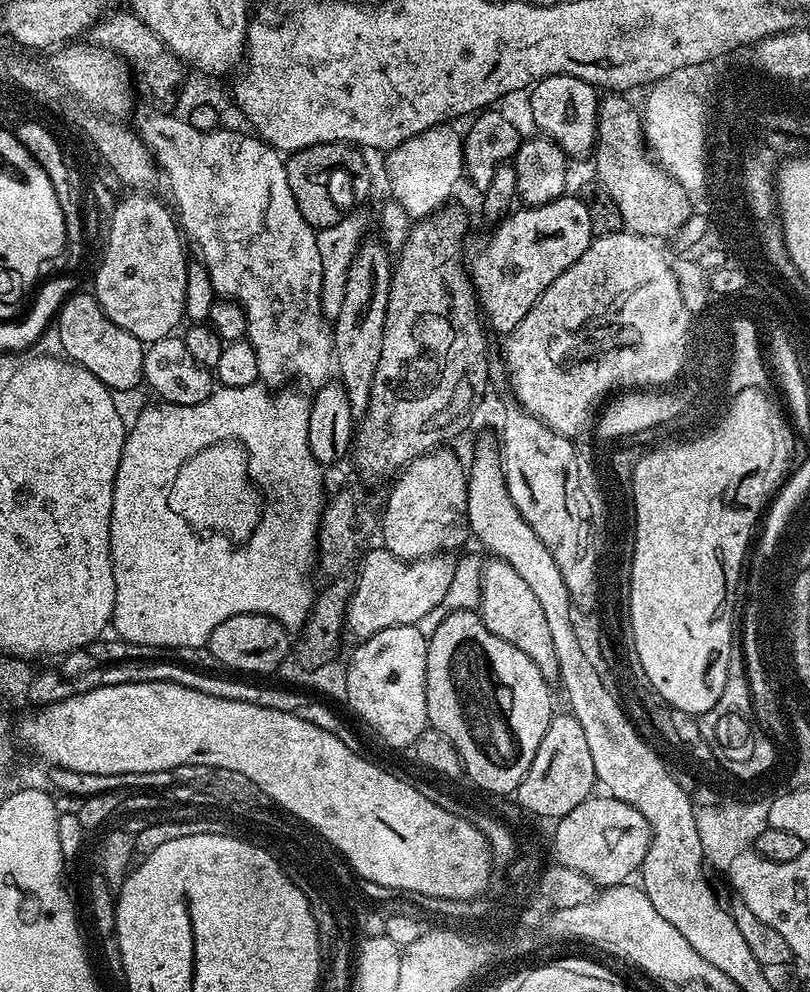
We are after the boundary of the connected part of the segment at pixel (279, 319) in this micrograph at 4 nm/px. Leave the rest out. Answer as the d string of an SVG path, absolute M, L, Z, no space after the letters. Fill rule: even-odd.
M156 112L153 116L144 116L138 123L138 131L140 133L141 140L144 141L148 146L149 152L154 157L154 163L158 169L159 175L164 176L164 184L168 187L167 199L170 201L171 207L174 209L174 215L178 221L178 227L182 233L183 239L186 241L187 247L190 249L191 255L204 267L206 274L210 276L210 282L212 283L212 289L216 292L217 297L233 300L236 304L239 304L240 309L246 314L246 322L248 323L248 334L246 340L252 344L254 354L257 355L258 362L258 376L261 381L269 389L280 390L288 384L291 380L305 380L306 383L312 384L311 386L319 386L321 384L329 383L330 376L328 371L331 373L334 368L334 353L332 351L332 330L330 327L329 317L324 315L322 310L322 302L320 301L320 291L322 290L322 254L318 254L318 242L316 241L317 229L312 228L307 222L306 218L302 218L302 214L298 210L298 202L294 202L294 194L290 194L290 182L286 182L286 160L281 153L277 152L275 148L270 147L269 144L265 144L263 140L257 138L255 135L247 134L245 131L227 131L227 130L213 130L210 132L203 132L198 130L194 126L190 126L187 119L181 118L175 114L169 114L169 116L163 116L162 113Z

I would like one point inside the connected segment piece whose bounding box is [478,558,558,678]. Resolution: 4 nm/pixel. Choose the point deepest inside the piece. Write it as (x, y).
(508, 608)

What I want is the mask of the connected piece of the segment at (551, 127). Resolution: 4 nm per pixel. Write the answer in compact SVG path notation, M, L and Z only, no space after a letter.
M548 76L532 85L528 104L532 107L532 120L545 137L552 140L569 157L584 156L596 146L596 125L601 97L595 84L573 76Z

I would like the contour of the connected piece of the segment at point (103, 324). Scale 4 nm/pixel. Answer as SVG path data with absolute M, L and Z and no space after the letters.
M77 291L68 297L60 305L58 315L54 320L56 336L60 339L59 351L69 360L80 364L94 378L98 378L102 383L112 389L113 393L128 392L131 388L141 387L144 371L142 362L144 361L145 341L134 338L122 326L118 326L100 308L95 295Z

